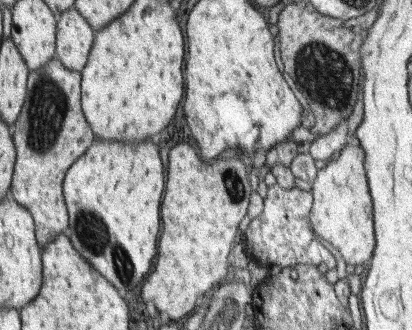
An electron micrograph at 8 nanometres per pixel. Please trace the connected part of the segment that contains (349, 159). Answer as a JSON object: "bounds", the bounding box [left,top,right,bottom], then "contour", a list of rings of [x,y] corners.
{"bounds":[310,145,376,265],"contour":[[[346,145],[335,155],[335,160],[317,170],[317,176],[311,183],[313,203],[310,225],[316,235],[336,247],[346,265],[368,264],[376,245],[374,210],[364,167],[365,157],[365,151],[359,145]]]}

